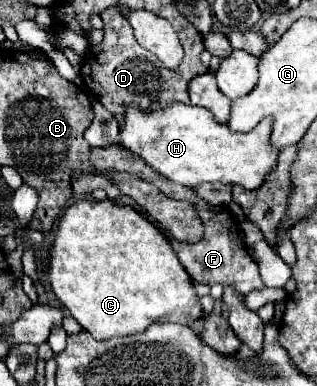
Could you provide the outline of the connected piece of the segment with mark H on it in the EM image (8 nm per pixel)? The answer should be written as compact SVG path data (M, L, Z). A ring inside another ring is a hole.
M174 102L168 108L142 112L126 108L126 122L120 130L120 144L128 146L148 166L168 180L184 186L200 186L204 182L238 184L246 190L256 190L264 184L268 172L278 164L278 148L270 144L272 118L264 118L252 132L240 134L220 124L212 112L200 106Z

